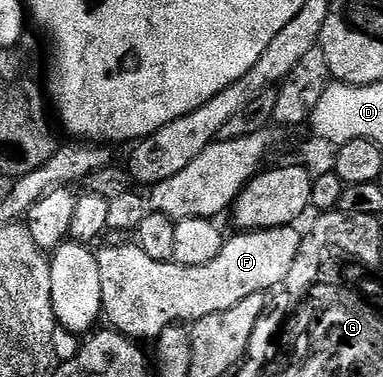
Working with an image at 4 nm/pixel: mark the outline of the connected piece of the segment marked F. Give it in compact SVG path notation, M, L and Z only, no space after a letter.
M296 227L268 228L258 232L242 231L241 236L229 236L225 245L219 250L219 258L211 258L207 266L183 266L167 260L156 260L143 254L136 242L125 245L98 247L96 256L99 264L100 285L102 286L102 313L109 319L110 329L122 332L134 342L141 340L156 341L163 330L172 324L196 322L211 314L219 314L223 310L231 310L231 306L239 306L243 298L260 292L272 293L272 288L280 289L285 283L287 274L291 274L291 265L295 262L295 254L299 254L299 246L303 239Z

